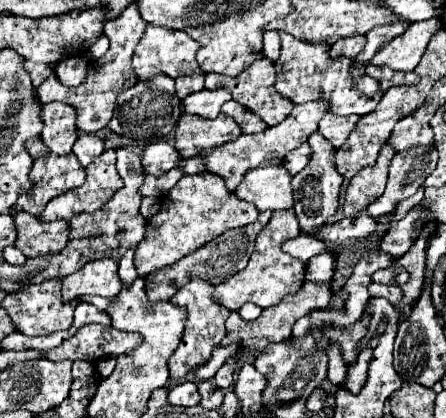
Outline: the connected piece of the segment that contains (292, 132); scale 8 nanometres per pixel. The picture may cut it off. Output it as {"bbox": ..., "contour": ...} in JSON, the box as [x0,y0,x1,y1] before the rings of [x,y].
{"bbox":[202,102,326,192],"contour":[[[306,102],[306,104],[298,104],[294,106],[292,114],[280,124],[280,126],[272,126],[266,128],[260,134],[252,134],[252,136],[240,136],[232,142],[228,142],[226,146],[220,146],[216,150],[204,150],[202,158],[204,158],[204,170],[210,174],[216,174],[220,178],[224,178],[226,188],[230,192],[236,192],[236,188],[240,186],[244,174],[252,168],[260,168],[260,166],[270,166],[270,164],[280,164],[286,154],[294,148],[298,148],[300,144],[304,144],[310,134],[314,134],[318,130],[318,122],[320,118],[326,114],[326,104],[324,102]]]}

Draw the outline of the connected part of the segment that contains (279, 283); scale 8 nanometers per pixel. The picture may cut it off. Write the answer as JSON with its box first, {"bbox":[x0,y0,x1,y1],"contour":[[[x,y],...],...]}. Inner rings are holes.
{"bbox":[214,210,306,312],"contour":[[[276,210],[276,216],[270,218],[270,222],[258,234],[256,250],[252,252],[248,266],[242,272],[234,274],[232,278],[224,280],[222,284],[218,284],[214,288],[216,302],[220,302],[220,306],[226,306],[230,312],[240,310],[240,306],[246,302],[254,302],[262,308],[270,308],[270,306],[276,306],[282,302],[284,292],[298,292],[304,284],[306,264],[292,258],[290,254],[286,254],[282,250],[282,244],[296,236],[300,236],[300,228],[298,228],[294,212],[292,210]]]}

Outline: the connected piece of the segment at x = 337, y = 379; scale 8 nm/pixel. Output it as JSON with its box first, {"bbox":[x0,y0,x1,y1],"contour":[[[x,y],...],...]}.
{"bbox":[328,344,346,384],"contour":[[[332,344],[328,348],[328,358],[330,358],[330,364],[328,364],[328,380],[332,384],[342,384],[344,376],[346,376],[346,364],[342,362],[342,354],[340,354],[340,346],[338,344]]]}

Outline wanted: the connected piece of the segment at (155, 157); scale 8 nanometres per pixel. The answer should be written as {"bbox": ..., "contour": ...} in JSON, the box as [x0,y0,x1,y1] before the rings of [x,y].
{"bbox":[142,142,180,176],"contour":[[[154,142],[144,148],[142,162],[144,176],[162,176],[180,162],[180,154],[176,154],[176,148],[168,142]]]}

